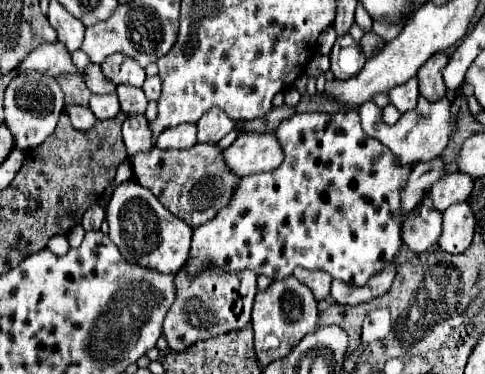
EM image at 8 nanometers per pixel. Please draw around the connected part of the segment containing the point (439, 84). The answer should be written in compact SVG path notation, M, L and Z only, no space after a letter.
M434 53L418 71L418 89L420 95L428 101L440 101L446 95L446 85L442 79L442 69L448 63L444 53Z

